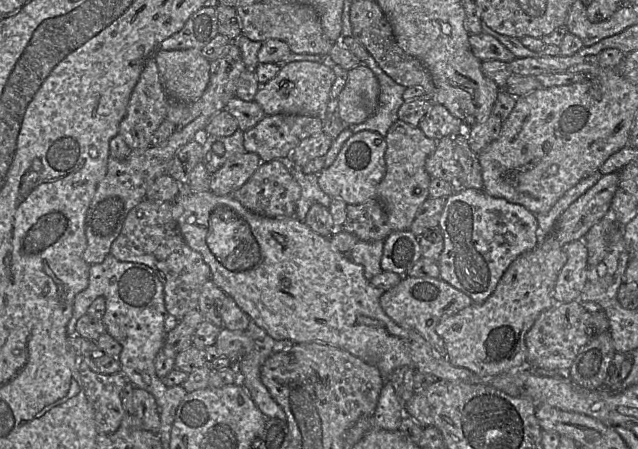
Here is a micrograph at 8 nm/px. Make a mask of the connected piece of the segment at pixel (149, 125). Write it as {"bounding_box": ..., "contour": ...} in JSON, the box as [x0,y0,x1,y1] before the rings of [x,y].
{"bounding_box":[118,58,169,150],"contour":[[[151,58],[146,62],[140,74],[131,93],[126,114],[119,125],[118,133],[132,150],[151,147],[152,135],[166,119],[169,100],[161,84],[156,61]]]}

